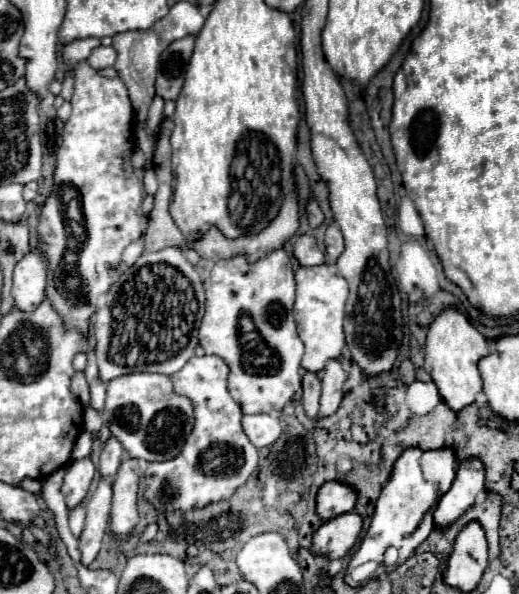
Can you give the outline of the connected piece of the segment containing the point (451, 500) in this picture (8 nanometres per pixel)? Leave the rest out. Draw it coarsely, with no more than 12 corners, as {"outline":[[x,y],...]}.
{"outline":[[478,457],[460,461],[450,491],[434,511],[448,527],[484,489],[486,469]]}

